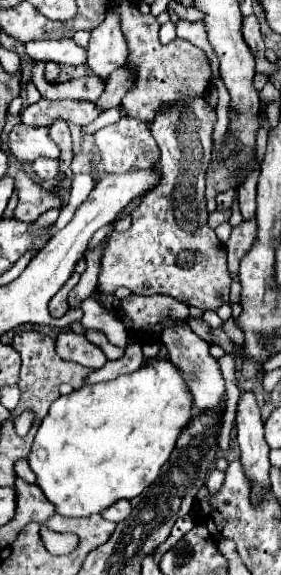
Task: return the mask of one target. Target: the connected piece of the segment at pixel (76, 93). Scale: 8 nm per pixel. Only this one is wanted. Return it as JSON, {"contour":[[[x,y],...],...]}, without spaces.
{"contour":[[[34,61],[32,67],[32,83],[38,87],[38,91],[42,93],[44,99],[98,99],[104,91],[104,79],[88,73],[84,77],[78,79],[70,79],[66,83],[58,83],[58,85],[50,85],[44,76],[45,61]]]}

